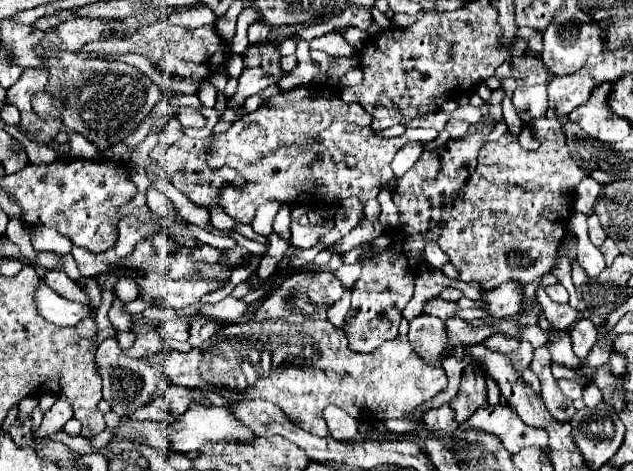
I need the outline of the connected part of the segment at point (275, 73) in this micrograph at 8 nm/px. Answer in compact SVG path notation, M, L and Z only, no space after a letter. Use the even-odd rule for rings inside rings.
M269 41L269 43L259 43L259 45L249 45L245 51L243 51L243 73L241 73L241 79L239 79L239 89L235 93L233 99L229 99L229 109L237 109L241 107L241 103L249 97L249 95L255 95L263 89L267 89L269 85L277 85L279 79L281 79L281 55L279 55L279 41Z

